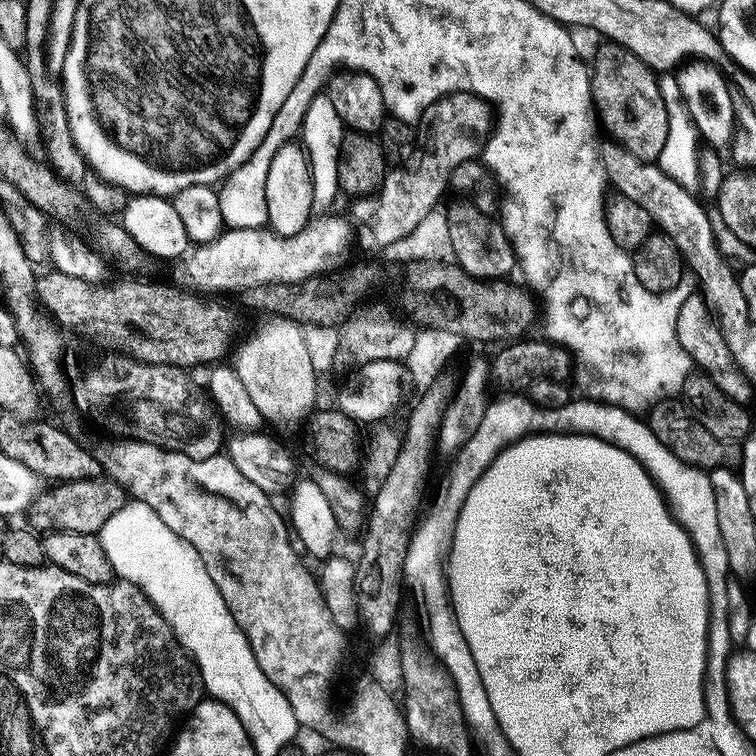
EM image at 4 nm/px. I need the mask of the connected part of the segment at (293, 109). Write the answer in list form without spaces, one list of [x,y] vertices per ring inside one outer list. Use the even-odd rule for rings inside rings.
[[[286,100],[282,102],[282,107],[274,120],[271,123],[270,130],[262,140],[262,142],[255,148],[254,154],[247,159],[246,162],[238,168],[236,172],[232,172],[219,187],[218,198],[219,208],[224,219],[225,225],[229,229],[233,228],[263,228],[268,223],[268,211],[266,210],[266,177],[269,174],[270,164],[273,162],[274,155],[282,148],[282,146],[293,141],[302,129],[305,114],[311,106],[310,100]]]

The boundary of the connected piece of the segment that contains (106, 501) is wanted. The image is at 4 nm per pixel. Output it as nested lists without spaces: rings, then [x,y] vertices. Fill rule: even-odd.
[[[107,478],[56,482],[45,487],[32,501],[26,519],[32,530],[40,534],[50,532],[96,534],[102,526],[106,526],[106,522],[110,522],[110,518],[114,518],[114,514],[125,511],[124,500],[126,501],[124,488]]]

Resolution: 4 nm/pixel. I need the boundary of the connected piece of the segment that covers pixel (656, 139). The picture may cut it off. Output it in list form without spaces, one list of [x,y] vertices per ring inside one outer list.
[[[601,43],[596,65],[590,68],[592,102],[599,123],[634,158],[656,162],[667,136],[666,106],[659,93],[657,73],[645,66],[638,57],[620,44]]]

